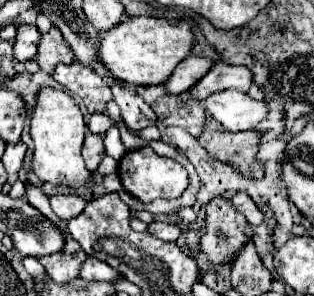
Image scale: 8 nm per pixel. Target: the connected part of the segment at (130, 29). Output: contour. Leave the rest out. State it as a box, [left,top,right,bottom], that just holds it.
[98,17,194,87]

